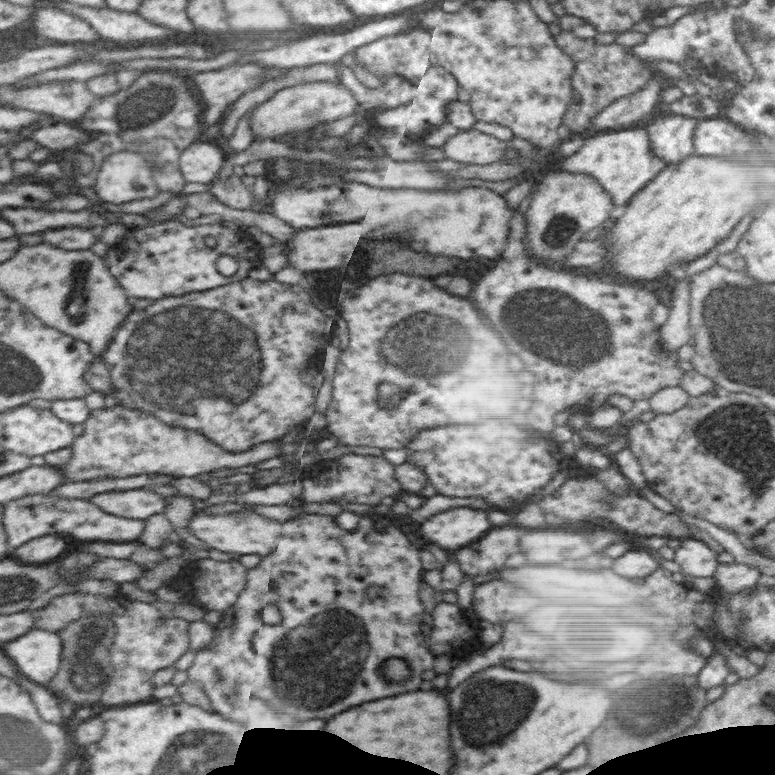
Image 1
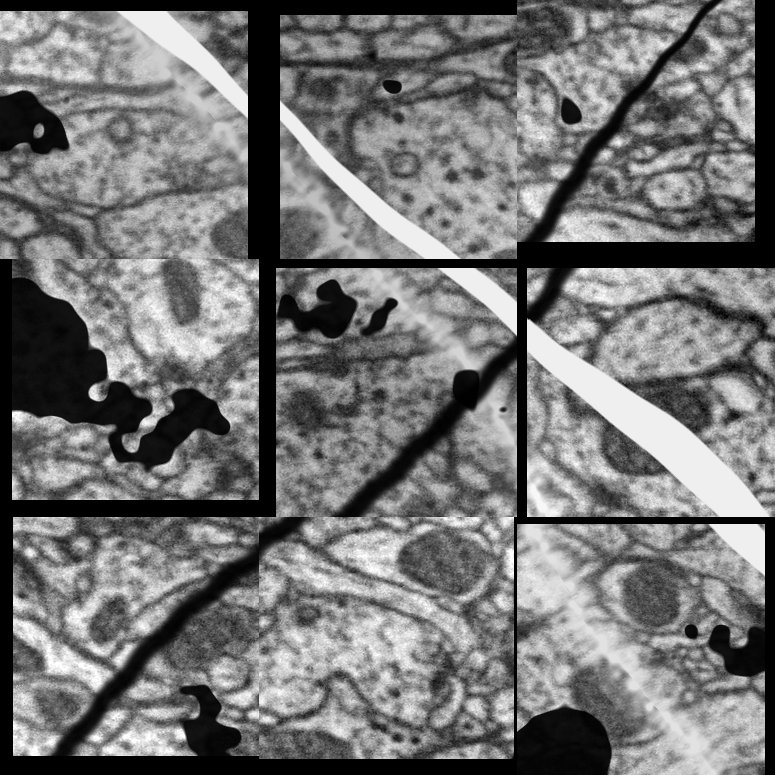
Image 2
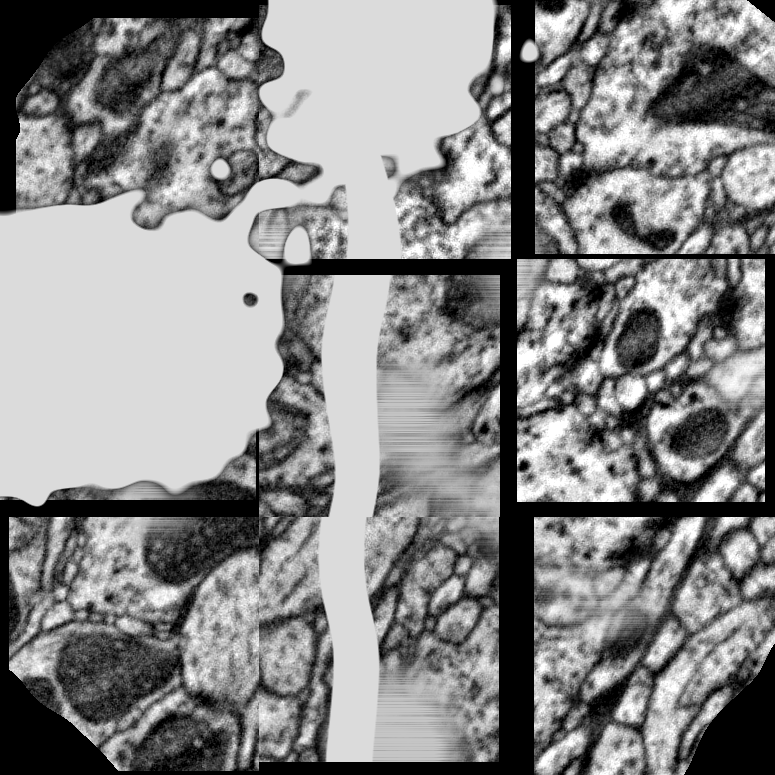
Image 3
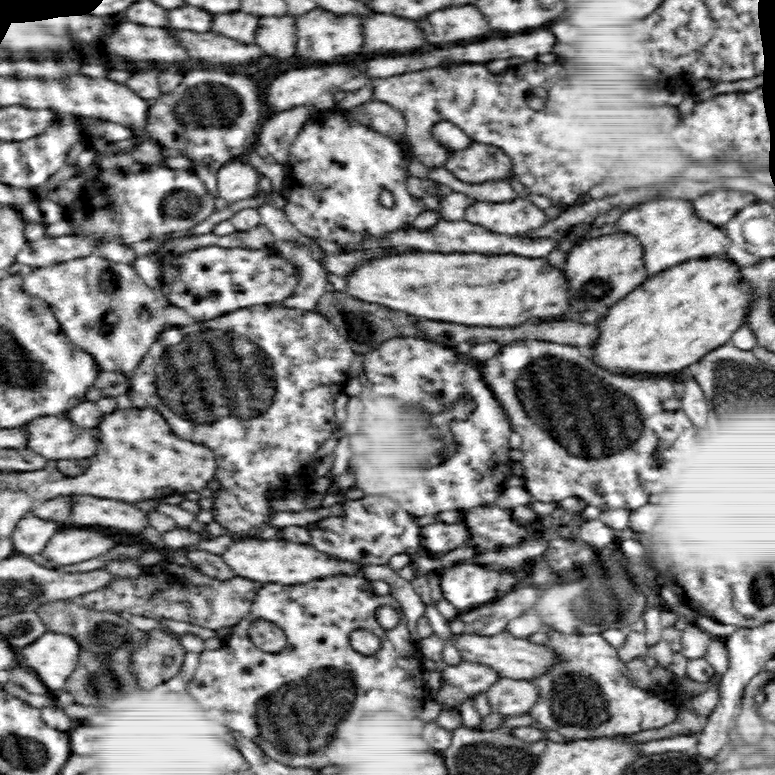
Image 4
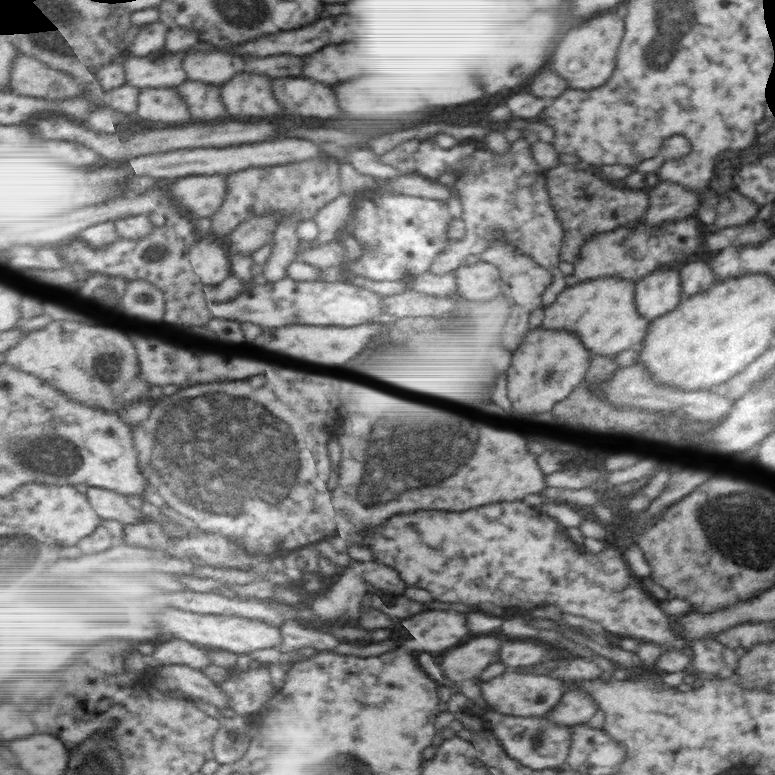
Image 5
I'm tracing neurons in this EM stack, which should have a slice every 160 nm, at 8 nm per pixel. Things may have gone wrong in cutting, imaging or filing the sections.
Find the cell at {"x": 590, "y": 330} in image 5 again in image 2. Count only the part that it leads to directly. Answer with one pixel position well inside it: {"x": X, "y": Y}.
{"x": 742, "y": 177}

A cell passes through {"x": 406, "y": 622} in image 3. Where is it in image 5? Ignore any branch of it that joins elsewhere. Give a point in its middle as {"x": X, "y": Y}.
{"x": 480, "y": 283}

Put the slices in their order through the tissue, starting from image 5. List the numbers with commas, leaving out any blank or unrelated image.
5, 1, 4, 3, 2

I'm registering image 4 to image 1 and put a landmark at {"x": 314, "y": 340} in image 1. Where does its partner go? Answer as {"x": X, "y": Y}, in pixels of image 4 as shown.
{"x": 337, "y": 367}

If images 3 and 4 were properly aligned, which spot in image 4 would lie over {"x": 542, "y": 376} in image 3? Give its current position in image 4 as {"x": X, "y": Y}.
{"x": 277, "y": 261}

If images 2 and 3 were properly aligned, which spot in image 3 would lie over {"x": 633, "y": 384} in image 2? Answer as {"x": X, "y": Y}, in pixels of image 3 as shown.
{"x": 217, "y": 529}

